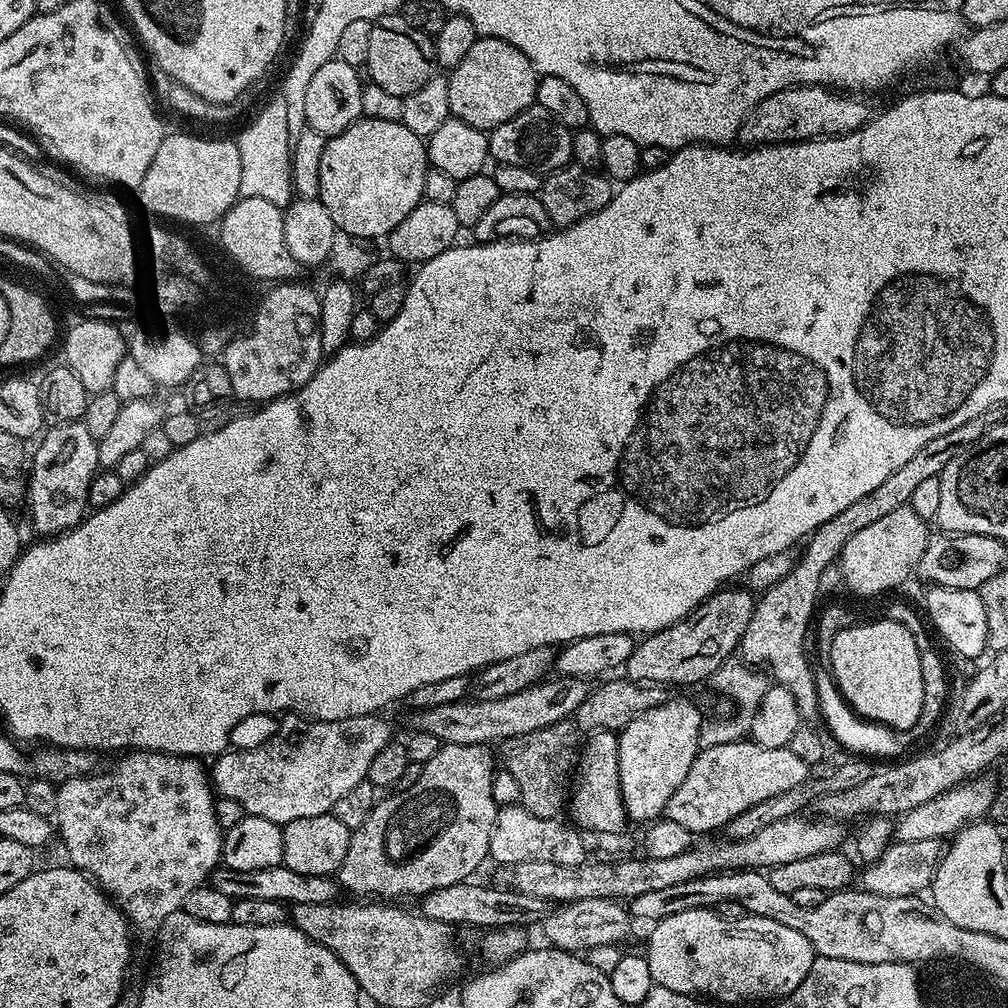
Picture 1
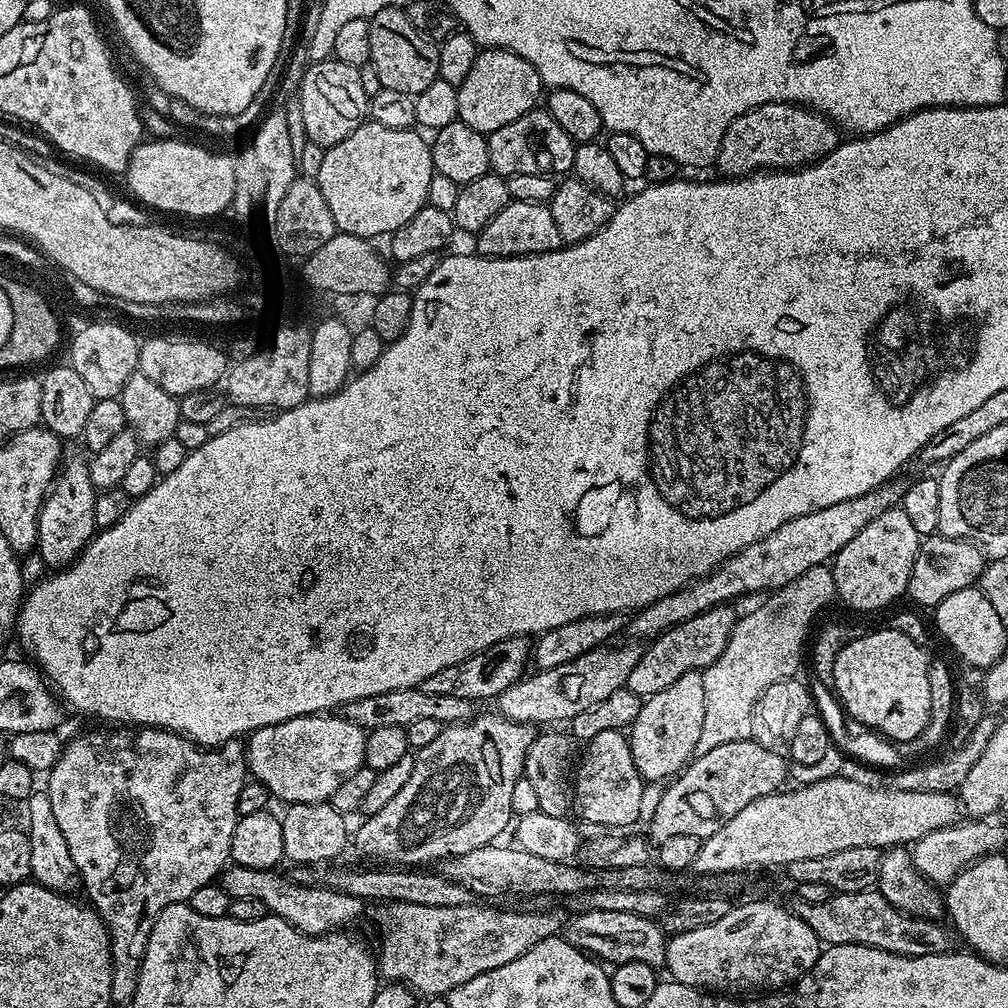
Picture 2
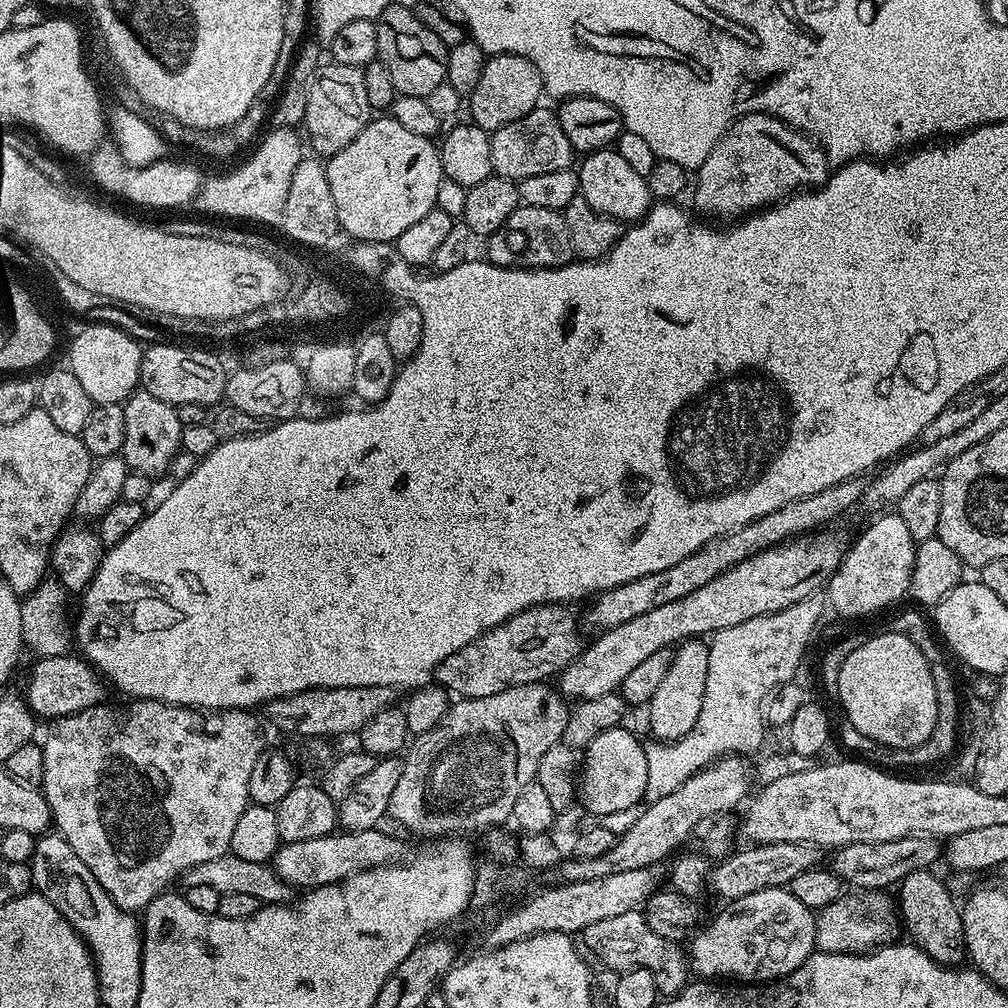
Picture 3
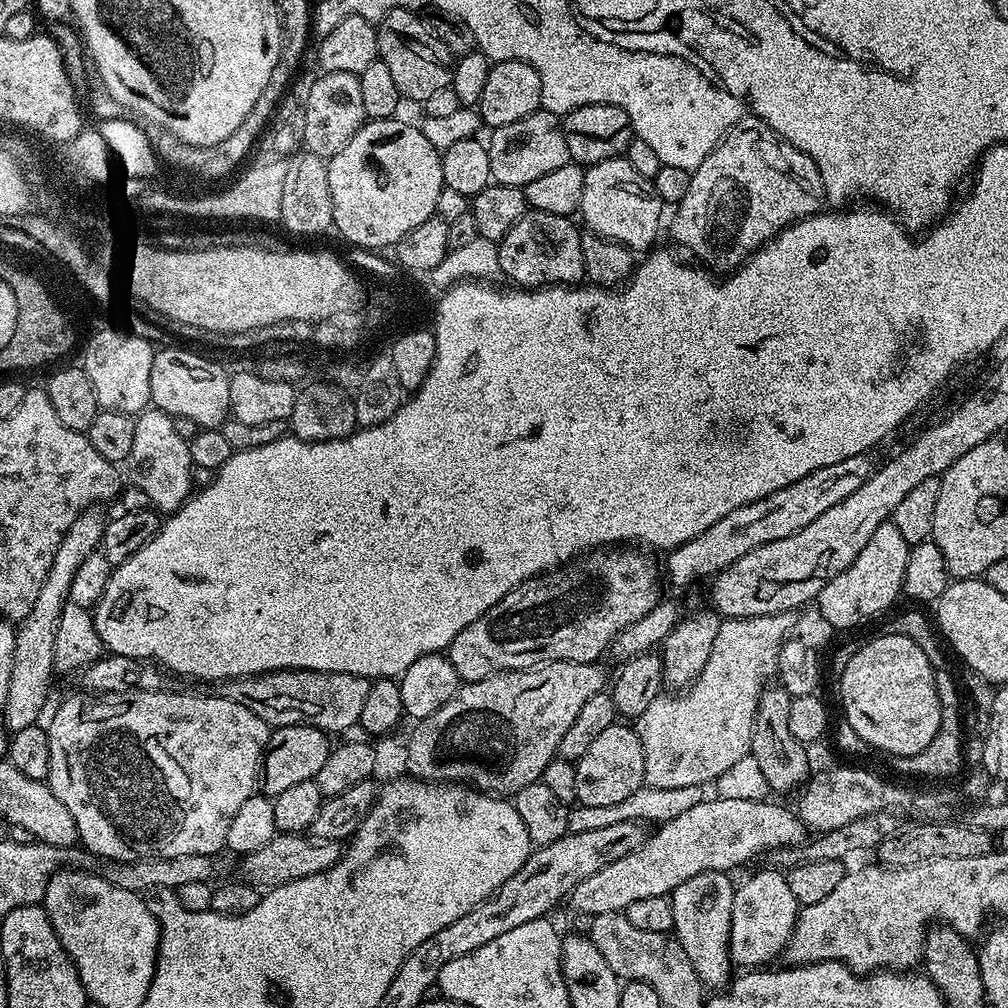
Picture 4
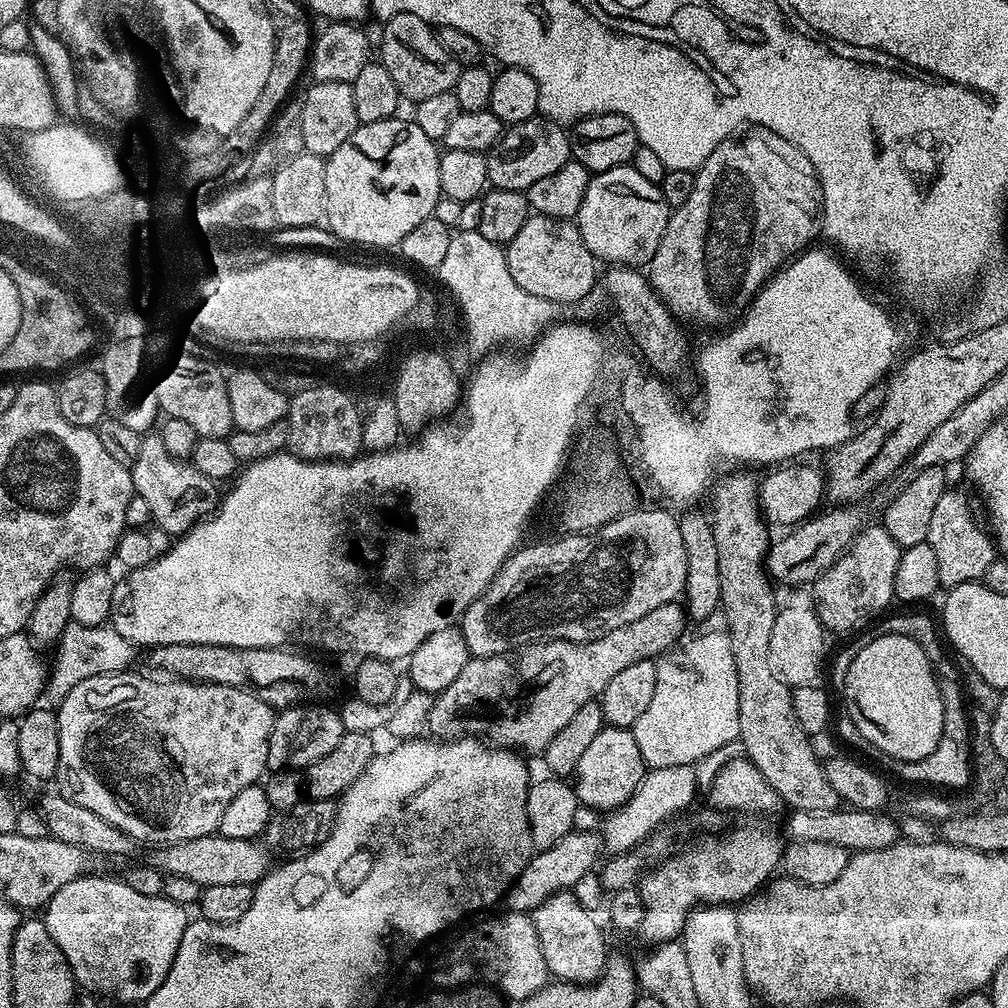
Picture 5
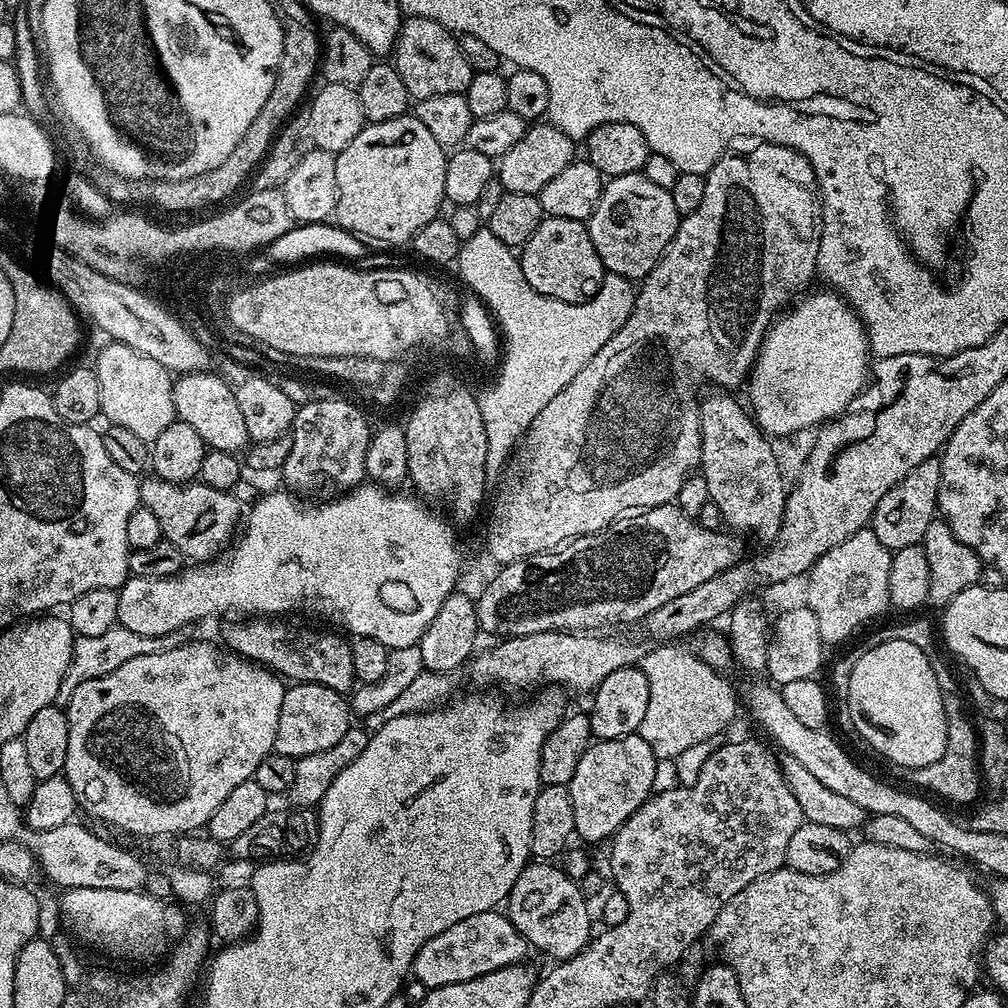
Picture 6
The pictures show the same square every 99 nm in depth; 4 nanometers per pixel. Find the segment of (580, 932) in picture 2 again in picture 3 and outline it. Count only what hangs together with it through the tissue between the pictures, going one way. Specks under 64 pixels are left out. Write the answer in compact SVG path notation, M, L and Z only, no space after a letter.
M643 911L618 914L618 918L606 918L602 922L594 922L594 926L586 926L582 934L582 944L585 949L588 947L606 967L616 968L617 973L631 968L650 970L650 974L654 974L654 982L661 997L675 996L683 990L685 984L689 983L690 965L685 949L675 940L667 940L654 934L654 930L646 926Z

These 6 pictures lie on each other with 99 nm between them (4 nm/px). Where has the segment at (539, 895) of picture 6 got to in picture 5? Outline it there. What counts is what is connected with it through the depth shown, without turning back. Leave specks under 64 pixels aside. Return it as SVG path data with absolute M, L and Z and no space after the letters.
M570 890L552 895L541 906L536 907L530 915L535 929L538 930L538 942L542 946L542 958L546 958L546 966L549 973L560 982L595 984L604 972L604 965L606 963L604 936L600 933L597 922L574 895L576 894Z

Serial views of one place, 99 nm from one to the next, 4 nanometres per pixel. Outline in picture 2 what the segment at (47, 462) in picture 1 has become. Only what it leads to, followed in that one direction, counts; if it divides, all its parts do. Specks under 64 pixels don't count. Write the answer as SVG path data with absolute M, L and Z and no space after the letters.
M72 456L69 460L67 457L45 495L36 527L35 551L40 552L40 560L48 570L66 568L75 562L96 535L94 502L97 495L97 489L90 482L88 460L80 456Z

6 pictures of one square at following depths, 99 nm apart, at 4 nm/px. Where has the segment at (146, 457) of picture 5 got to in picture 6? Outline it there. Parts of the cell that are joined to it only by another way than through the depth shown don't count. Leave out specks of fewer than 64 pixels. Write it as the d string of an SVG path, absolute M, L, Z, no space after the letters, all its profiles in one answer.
M148 474L148 477L144 476L140 480L141 505L150 509L158 518L158 526L162 526L164 539L178 546L183 556L192 562L217 559L222 553L220 551L228 543L229 545L233 543L242 524L240 504L234 497L232 492L214 490L199 482L171 484L155 474Z

